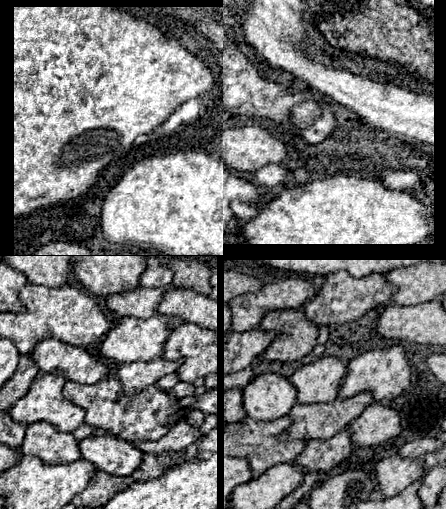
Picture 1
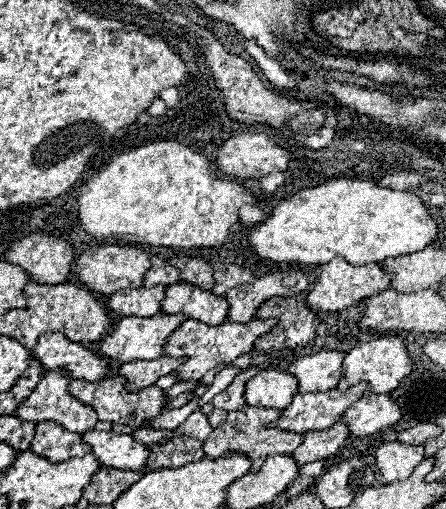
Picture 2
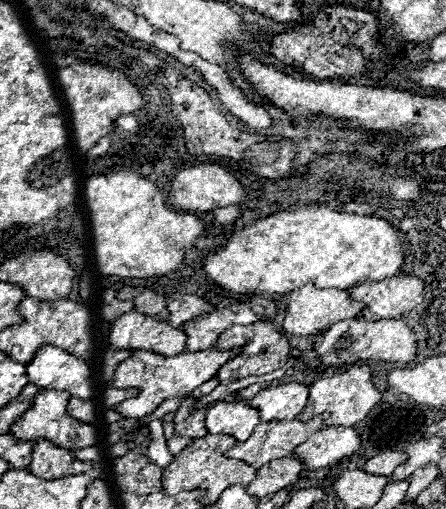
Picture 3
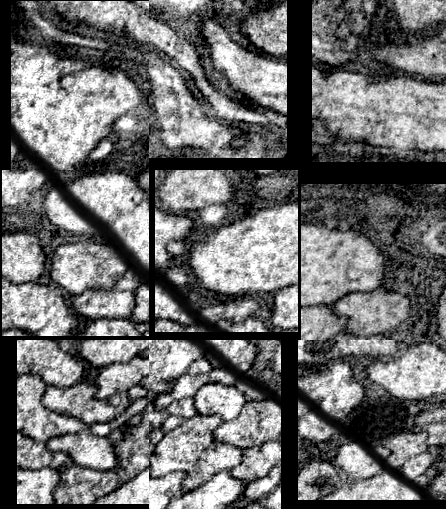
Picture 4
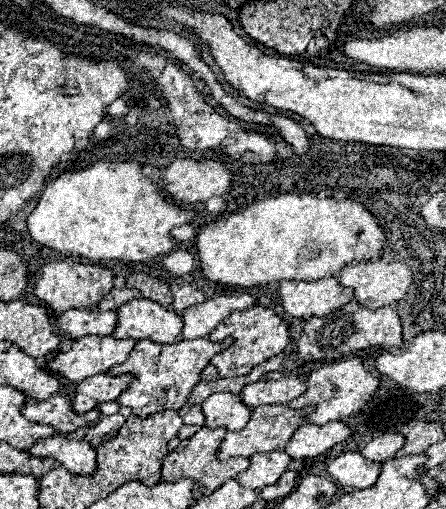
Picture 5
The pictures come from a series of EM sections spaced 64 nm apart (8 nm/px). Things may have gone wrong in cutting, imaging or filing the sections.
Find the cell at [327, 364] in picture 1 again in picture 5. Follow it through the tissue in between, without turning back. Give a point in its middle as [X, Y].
[264, 392]

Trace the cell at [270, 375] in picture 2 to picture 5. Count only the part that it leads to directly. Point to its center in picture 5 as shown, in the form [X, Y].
[225, 411]

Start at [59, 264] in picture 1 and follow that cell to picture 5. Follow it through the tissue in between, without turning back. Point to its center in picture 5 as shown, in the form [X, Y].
[1, 273]

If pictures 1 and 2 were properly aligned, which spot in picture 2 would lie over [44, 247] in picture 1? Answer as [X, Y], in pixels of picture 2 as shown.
[32, 239]

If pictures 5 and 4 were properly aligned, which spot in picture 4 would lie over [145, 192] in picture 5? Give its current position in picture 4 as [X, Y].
[128, 209]

